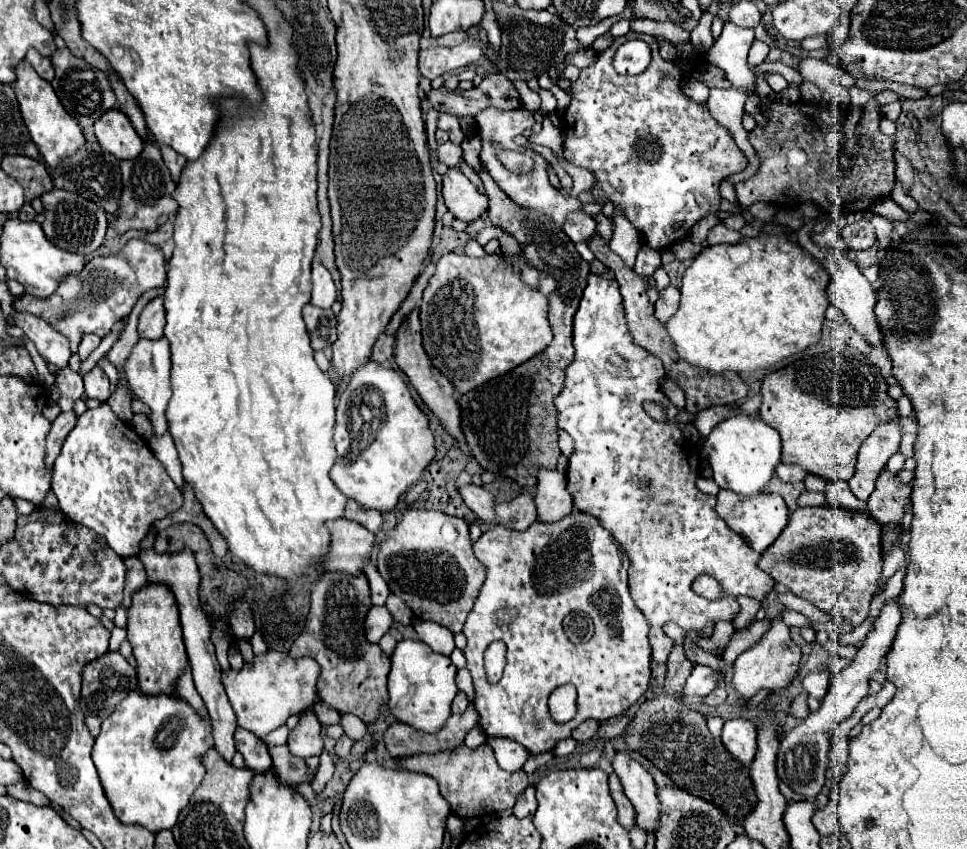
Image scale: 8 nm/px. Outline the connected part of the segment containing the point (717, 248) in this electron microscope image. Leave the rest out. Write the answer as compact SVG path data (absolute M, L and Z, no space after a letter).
M761 231L757 237L745 237L745 239L741 239L741 243L735 243L735 245L707 245L707 247L701 249L701 253L691 263L691 267L685 271L685 275L681 279L681 307L669 319L665 329L671 337L671 341L675 343L677 353L685 361L689 361L697 367L703 367L703 369L713 371L713 373L723 373L723 371L745 373L745 371L763 369L767 365L775 365L777 361L793 355L793 353L799 353L799 351L807 349L809 345L813 345L821 339L821 325L825 321L825 309L829 307L827 285L829 285L829 275L827 275L825 267L817 259L813 259L805 249L801 249L795 241L791 241L785 233L763 233Z

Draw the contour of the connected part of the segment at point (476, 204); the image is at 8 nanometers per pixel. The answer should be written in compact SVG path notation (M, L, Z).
M459 167L443 175L443 199L449 213L465 223L477 221L487 211L487 197L461 173Z

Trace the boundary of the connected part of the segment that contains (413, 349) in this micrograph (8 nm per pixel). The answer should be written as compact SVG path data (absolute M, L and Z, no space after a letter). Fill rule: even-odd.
M415 307L401 323L401 327L397 329L395 335L395 361L399 365L399 369L409 377L411 385L417 389L417 393L421 395L421 399L425 401L425 405L441 419L443 427L453 435L453 439L459 441L461 447L465 447L465 437L461 433L461 411L459 411L459 403L457 403L457 395L453 385L449 383L449 379L445 379L429 361L423 343L421 343L421 325L419 325L419 309Z

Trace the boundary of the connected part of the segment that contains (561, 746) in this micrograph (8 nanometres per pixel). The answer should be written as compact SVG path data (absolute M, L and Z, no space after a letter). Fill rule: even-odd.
M567 738L563 741L559 741L554 747L553 751L556 756L563 757L570 755L577 745L577 742L573 738Z

